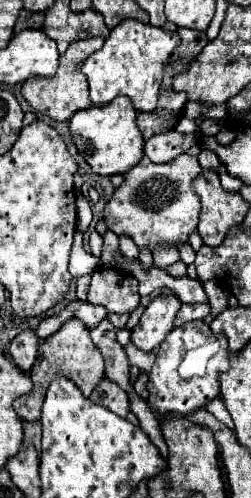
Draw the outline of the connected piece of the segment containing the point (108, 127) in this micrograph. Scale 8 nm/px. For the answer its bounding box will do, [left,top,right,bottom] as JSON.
[68,96,144,176]

